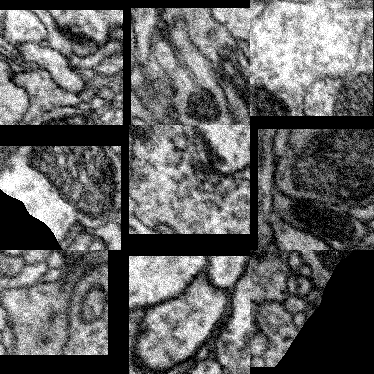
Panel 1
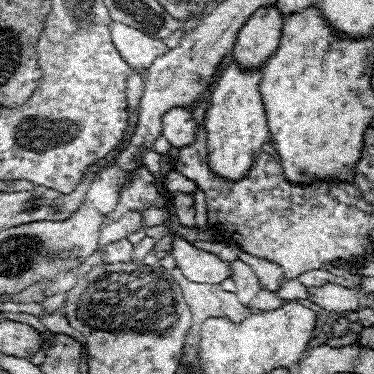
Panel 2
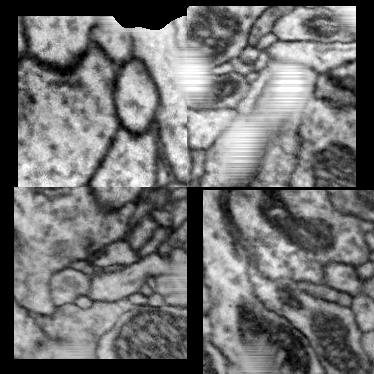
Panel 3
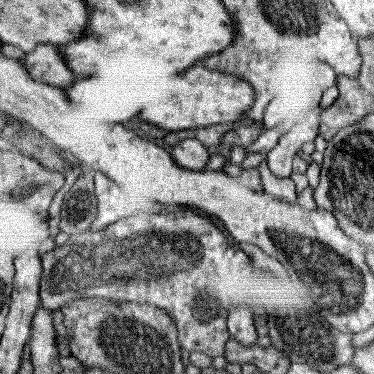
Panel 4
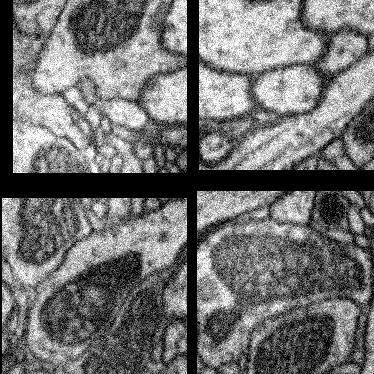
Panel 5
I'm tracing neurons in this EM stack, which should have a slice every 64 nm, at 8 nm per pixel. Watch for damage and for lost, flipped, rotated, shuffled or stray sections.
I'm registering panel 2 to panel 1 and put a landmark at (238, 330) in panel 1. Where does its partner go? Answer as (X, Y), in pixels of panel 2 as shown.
(200, 64)

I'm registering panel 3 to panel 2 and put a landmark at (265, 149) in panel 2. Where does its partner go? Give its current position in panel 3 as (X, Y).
(90, 186)

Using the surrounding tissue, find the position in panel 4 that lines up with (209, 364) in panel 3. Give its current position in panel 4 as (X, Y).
(354, 219)

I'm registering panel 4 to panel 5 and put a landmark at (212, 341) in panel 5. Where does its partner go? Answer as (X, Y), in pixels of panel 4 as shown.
(211, 326)

